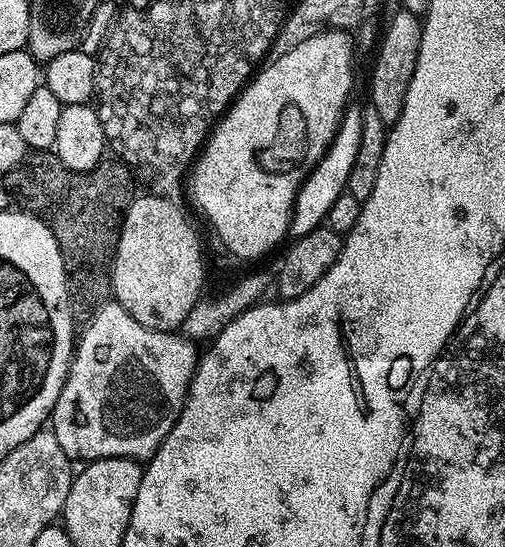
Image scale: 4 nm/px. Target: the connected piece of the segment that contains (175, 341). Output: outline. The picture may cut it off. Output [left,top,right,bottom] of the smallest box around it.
[50,301,197,461]

